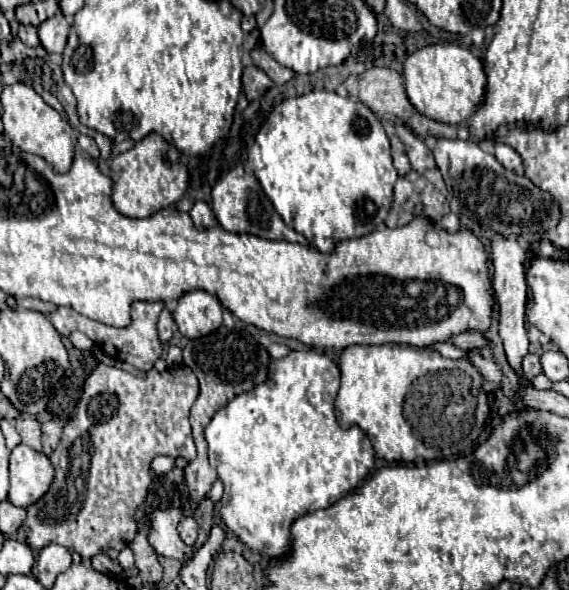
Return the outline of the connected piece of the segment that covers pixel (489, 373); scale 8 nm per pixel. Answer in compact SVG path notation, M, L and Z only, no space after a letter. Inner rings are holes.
M469 350L467 358L479 370L479 374L483 376L483 392L489 394L489 388L495 390L495 388L501 386L501 370L499 370L499 366L493 360L483 358L479 354L479 350Z

